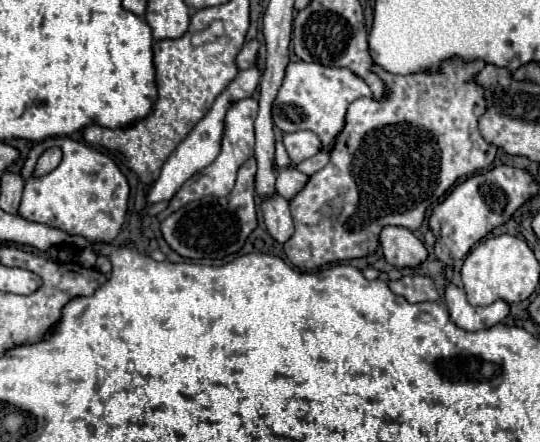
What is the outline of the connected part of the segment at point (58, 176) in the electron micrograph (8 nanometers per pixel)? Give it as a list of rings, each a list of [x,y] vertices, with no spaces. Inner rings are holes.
[[[67,136],[47,138],[31,148],[21,166],[21,176],[25,178],[25,190],[19,206],[21,218],[49,224],[69,234],[79,234],[91,242],[111,242],[119,236],[119,230],[127,216],[129,184],[127,178],[117,168],[117,163],[109,156]],[[51,146],[61,146],[63,150],[61,164],[51,174],[33,178],[33,168],[39,154]]]

